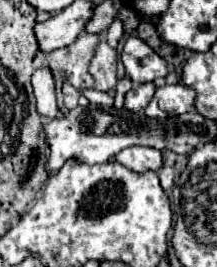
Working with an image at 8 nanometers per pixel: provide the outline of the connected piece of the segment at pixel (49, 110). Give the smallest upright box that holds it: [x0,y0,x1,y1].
[33,68,61,118]

